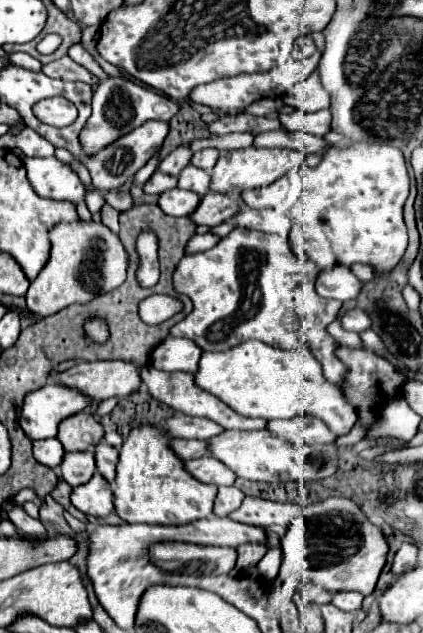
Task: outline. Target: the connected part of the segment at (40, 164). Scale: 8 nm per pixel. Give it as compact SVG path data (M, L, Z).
M55 156L49 158L23 158L27 178L37 194L55 200L69 200L77 204L79 218L91 222L91 212L85 206L85 188L77 174Z

